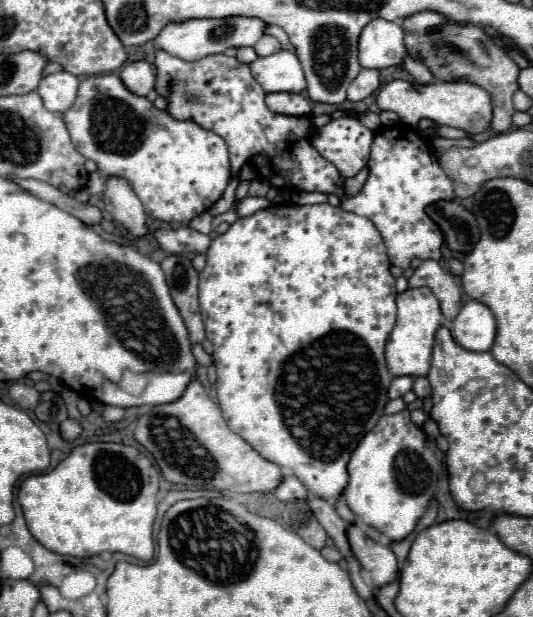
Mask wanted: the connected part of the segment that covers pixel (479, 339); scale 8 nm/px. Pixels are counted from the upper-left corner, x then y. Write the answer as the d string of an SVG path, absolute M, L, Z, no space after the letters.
M469 300L463 304L457 318L451 322L455 342L473 352L491 350L495 340L495 316L481 302Z

